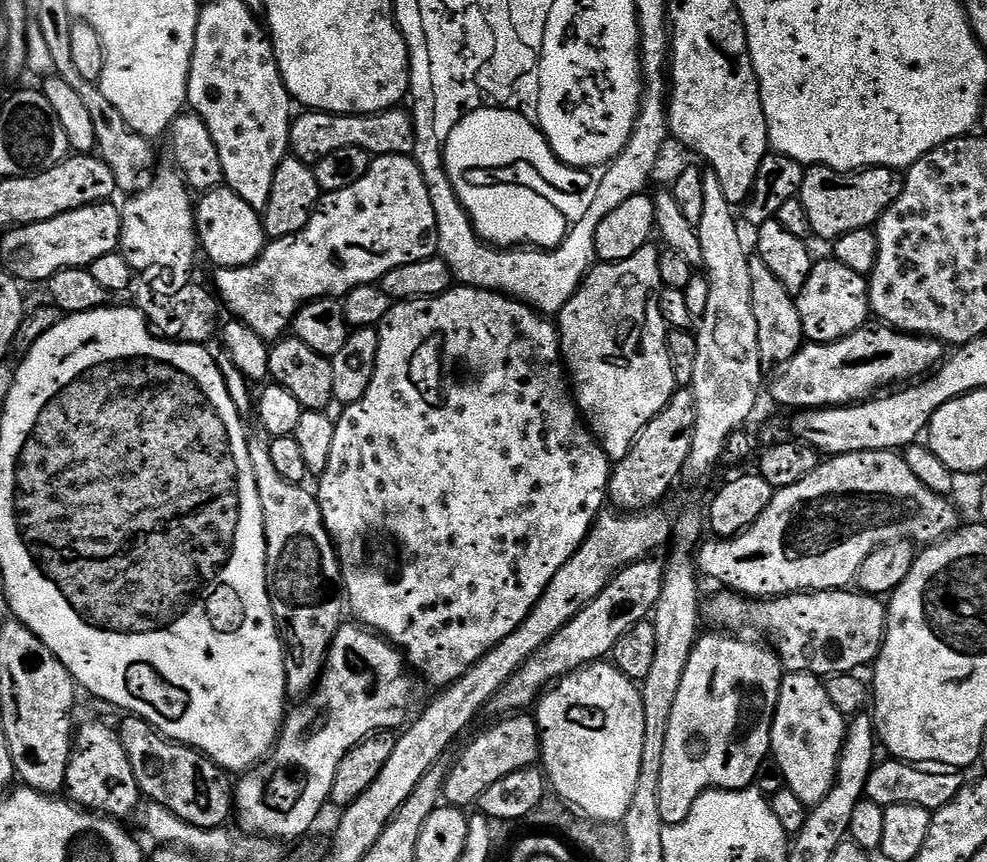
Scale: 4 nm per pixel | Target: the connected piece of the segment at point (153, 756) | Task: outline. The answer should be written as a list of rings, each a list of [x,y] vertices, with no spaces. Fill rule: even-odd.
[[[128,714],[123,718],[122,737],[128,744],[125,750],[141,793],[151,803],[166,806],[178,814],[182,822],[190,822],[190,826],[225,827],[229,823],[228,815],[234,812],[234,784],[228,781],[231,780],[229,773],[195,749],[183,749],[175,740],[157,734],[140,717]],[[181,753],[184,754],[183,764],[178,757]]]

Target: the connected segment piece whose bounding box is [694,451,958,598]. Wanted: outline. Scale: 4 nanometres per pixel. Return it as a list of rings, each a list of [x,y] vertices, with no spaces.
[[[899,451],[842,454],[841,456],[825,459],[816,467],[814,474],[802,478],[802,482],[794,482],[794,486],[786,486],[779,489],[773,495],[770,506],[766,506],[763,514],[745,532],[741,532],[739,536],[725,540],[720,538],[705,539],[699,545],[694,559],[701,577],[709,576],[712,580],[721,580],[724,583],[721,585],[727,586],[729,589],[739,592],[741,596],[749,598],[775,598],[788,596],[791,592],[844,590],[851,585],[848,584],[851,580],[853,583],[859,577],[862,562],[866,562],[866,558],[870,558],[870,554],[878,546],[889,544],[895,540],[911,540],[917,546],[927,546],[935,544],[936,541],[943,540],[945,536],[955,532],[958,527],[958,521],[956,521],[956,508],[951,504],[952,502],[947,496],[935,496],[930,490],[926,490],[926,486],[922,486],[922,482],[918,482],[918,478],[914,478],[913,472],[910,471],[910,466],[906,466],[903,455]]]

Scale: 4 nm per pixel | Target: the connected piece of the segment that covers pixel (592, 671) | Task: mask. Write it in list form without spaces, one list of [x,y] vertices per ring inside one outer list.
[[[597,662],[587,664],[585,668],[579,668],[577,672],[571,672],[541,695],[534,708],[534,719],[540,731],[540,754],[542,757],[542,771],[550,785],[551,791],[560,796],[563,800],[573,804],[578,810],[582,810],[590,818],[601,820],[607,824],[620,824],[624,819],[626,810],[630,810],[630,801],[634,798],[634,790],[638,786],[638,770],[642,766],[642,738],[646,738],[646,714],[642,706],[639,687],[626,678],[617,670],[615,664],[611,662]]]

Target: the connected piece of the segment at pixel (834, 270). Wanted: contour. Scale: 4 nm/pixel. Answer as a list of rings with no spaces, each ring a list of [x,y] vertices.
[[[834,258],[828,260],[817,259],[810,270],[810,278],[806,278],[806,286],[796,296],[798,314],[802,318],[802,330],[805,341],[814,344],[833,344],[835,340],[846,338],[854,334],[859,328],[865,327],[870,320],[870,309],[868,306],[868,281],[862,274],[854,274],[847,266],[842,266]]]

